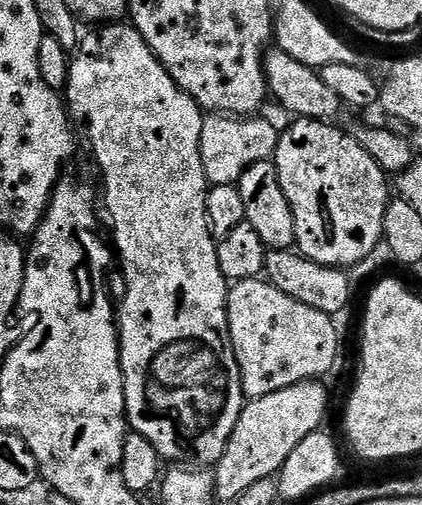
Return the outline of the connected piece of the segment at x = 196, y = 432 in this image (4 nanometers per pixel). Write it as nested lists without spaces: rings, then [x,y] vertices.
[[[103,24],[92,34],[84,33],[82,35],[79,48],[74,57],[71,58],[71,71],[69,72],[69,80],[65,91],[65,102],[69,107],[70,113],[83,121],[83,126],[87,129],[87,138],[91,141],[91,150],[95,153],[95,162],[99,165],[99,170],[103,173],[103,190],[101,186],[101,198],[107,201],[107,210],[105,206],[105,214],[111,217],[111,222],[115,225],[115,242],[113,238],[113,246],[117,251],[117,262],[123,265],[123,278],[127,281],[127,287],[123,290],[123,299],[117,302],[117,325],[119,327],[119,359],[121,360],[121,368],[123,369],[123,387],[125,388],[125,400],[127,401],[127,425],[134,433],[145,436],[145,440],[149,440],[149,444],[153,444],[153,448],[157,448],[160,459],[167,460],[172,458],[175,464],[194,464],[199,468],[211,468],[219,463],[221,456],[225,452],[225,448],[229,444],[229,436],[233,432],[233,428],[237,424],[237,420],[241,416],[245,405],[245,395],[243,393],[243,385],[241,384],[241,372],[237,368],[237,356],[233,352],[233,340],[229,336],[229,316],[227,315],[227,292],[229,283],[227,278],[221,272],[221,264],[217,264],[217,242],[211,233],[211,225],[209,224],[209,216],[207,215],[207,192],[209,183],[205,176],[205,168],[201,160],[201,132],[203,131],[204,111],[196,102],[190,98],[187,93],[180,88],[173,80],[171,73],[161,65],[159,58],[147,46],[147,42],[141,36],[141,32],[135,29],[134,25],[126,24]]]

